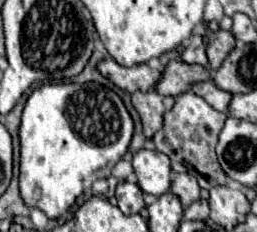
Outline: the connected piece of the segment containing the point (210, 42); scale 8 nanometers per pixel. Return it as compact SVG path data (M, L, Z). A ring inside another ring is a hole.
M217 29L209 35L207 39L207 57L209 57L209 65L213 69L217 69L223 59L229 55L229 51L235 47L235 37L231 35L231 31L223 31Z

